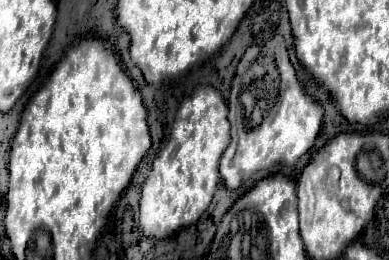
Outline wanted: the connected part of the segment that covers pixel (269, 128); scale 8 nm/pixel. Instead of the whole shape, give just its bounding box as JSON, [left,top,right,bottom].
[219,36,323,190]

